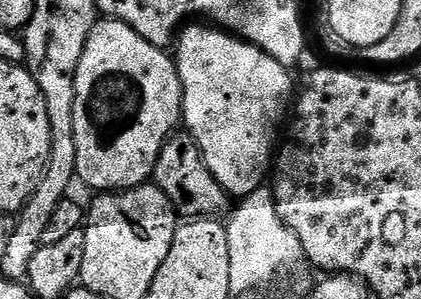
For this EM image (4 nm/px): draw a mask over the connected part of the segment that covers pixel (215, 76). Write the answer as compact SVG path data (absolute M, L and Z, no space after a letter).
M209 23L186 24L176 38L176 49L175 60L185 96L184 128L189 136L197 140L211 175L225 188L230 198L240 199L251 195L256 189L262 188L270 176L275 146L279 141L277 124L286 120L295 93L293 77L289 74L292 72L250 41L242 41Z

